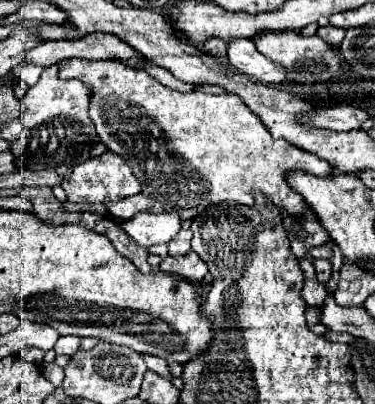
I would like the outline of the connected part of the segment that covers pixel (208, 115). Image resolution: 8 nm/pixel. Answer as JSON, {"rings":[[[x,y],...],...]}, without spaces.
{"rings":[[[64,59],[60,63],[62,79],[82,79],[92,87],[90,99],[90,119],[96,125],[96,133],[102,143],[126,159],[134,177],[140,181],[142,191],[164,205],[164,211],[176,211],[182,221],[192,221],[198,213],[206,211],[210,205],[218,203],[240,203],[254,205],[254,193],[260,191],[276,207],[290,211],[292,215],[302,215],[302,209],[308,209],[302,195],[290,189],[288,173],[306,171],[318,177],[332,175],[332,167],[318,159],[316,155],[302,151],[286,141],[272,139],[266,125],[260,117],[254,115],[248,105],[234,93],[204,95],[204,93],[180,93],[160,85],[146,71],[132,69],[116,61],[82,61],[82,59]]]}

